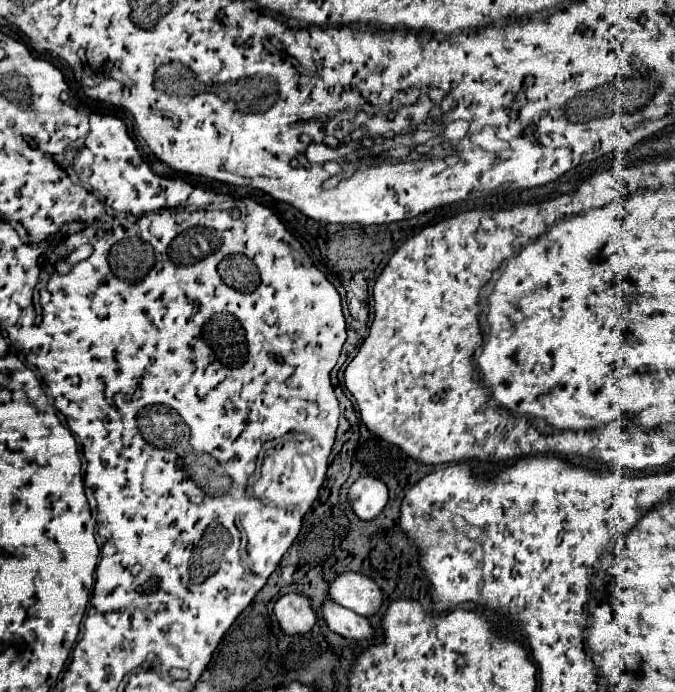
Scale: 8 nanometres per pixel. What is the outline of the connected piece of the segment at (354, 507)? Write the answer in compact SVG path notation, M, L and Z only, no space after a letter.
M359 477L347 491L347 501L351 505L351 511L363 519L371 521L375 519L383 507L389 501L387 485L375 477Z

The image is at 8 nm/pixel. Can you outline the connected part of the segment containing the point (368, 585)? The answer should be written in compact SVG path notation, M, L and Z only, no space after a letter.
M345 571L345 573L339 573L331 585L329 585L329 597L367 617L367 615L373 615L377 613L377 609L381 607L381 589L377 587L377 583L361 573L353 573L353 571Z

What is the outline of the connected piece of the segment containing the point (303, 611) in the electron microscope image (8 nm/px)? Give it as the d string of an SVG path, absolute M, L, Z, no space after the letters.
M289 593L277 599L273 615L285 635L303 635L315 625L315 613L305 595Z

